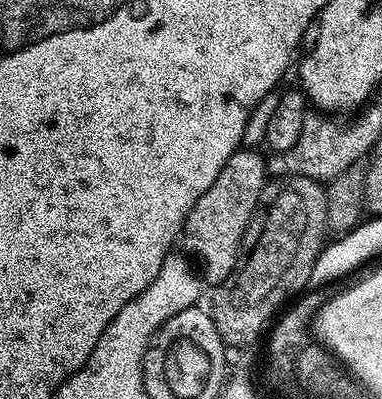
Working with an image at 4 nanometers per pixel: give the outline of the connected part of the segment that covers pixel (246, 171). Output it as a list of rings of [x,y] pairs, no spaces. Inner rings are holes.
[[[241,147],[221,167],[221,175],[213,179],[213,187],[193,203],[189,215],[183,224],[182,240],[203,260],[201,273],[211,283],[224,281],[235,270],[239,262],[239,248],[243,246],[243,237],[247,225],[259,205],[259,196],[268,180],[267,162],[264,154],[255,149]],[[207,276],[207,277],[206,277]]]

